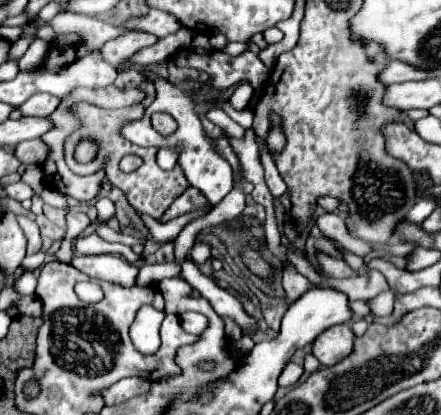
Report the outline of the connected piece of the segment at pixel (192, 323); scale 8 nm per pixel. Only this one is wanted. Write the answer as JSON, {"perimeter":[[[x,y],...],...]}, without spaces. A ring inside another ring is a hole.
{"perimeter":[[[183,313],[183,321],[181,321],[183,329],[191,335],[199,335],[203,333],[203,329],[207,327],[207,317],[201,313]]]}

